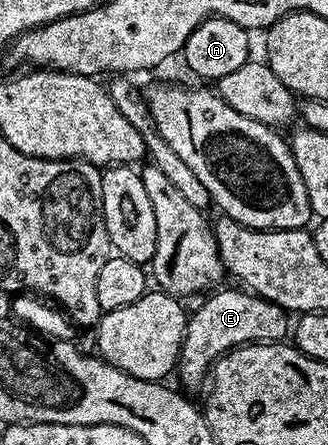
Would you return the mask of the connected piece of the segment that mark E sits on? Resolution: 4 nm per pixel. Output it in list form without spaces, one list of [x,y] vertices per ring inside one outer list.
[[[245,289],[222,290],[215,290],[209,297],[203,298],[203,303],[186,320],[186,335],[182,339],[182,354],[178,356],[176,368],[177,374],[182,374],[183,388],[198,387],[201,383],[203,386],[214,360],[226,352],[248,343],[276,343],[285,340],[291,330],[291,320],[286,320],[289,319],[288,313],[280,305],[261,299]]]

